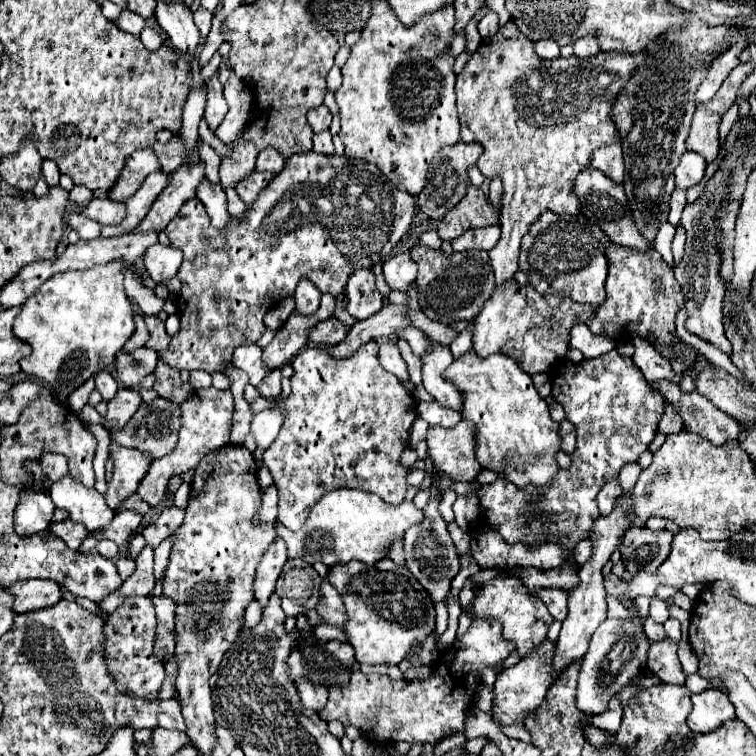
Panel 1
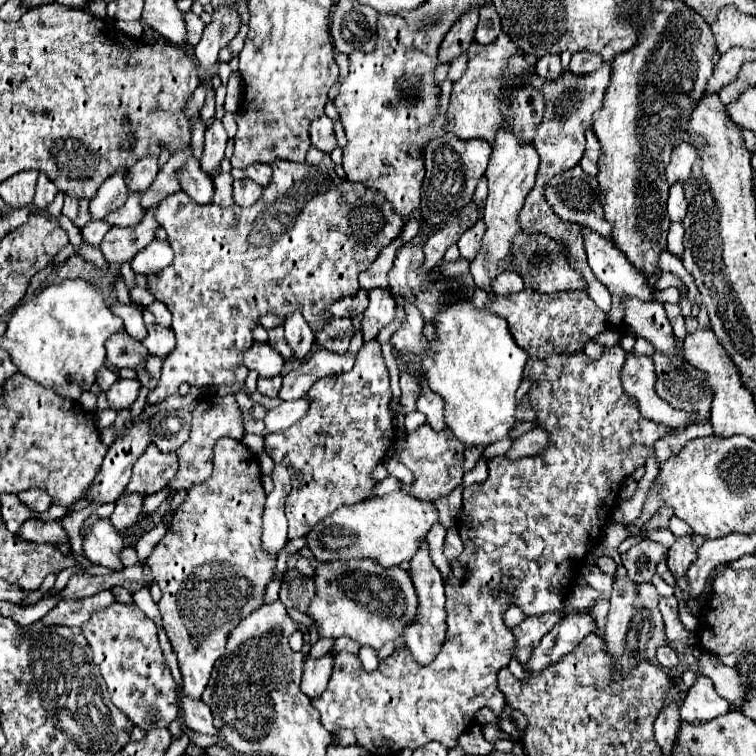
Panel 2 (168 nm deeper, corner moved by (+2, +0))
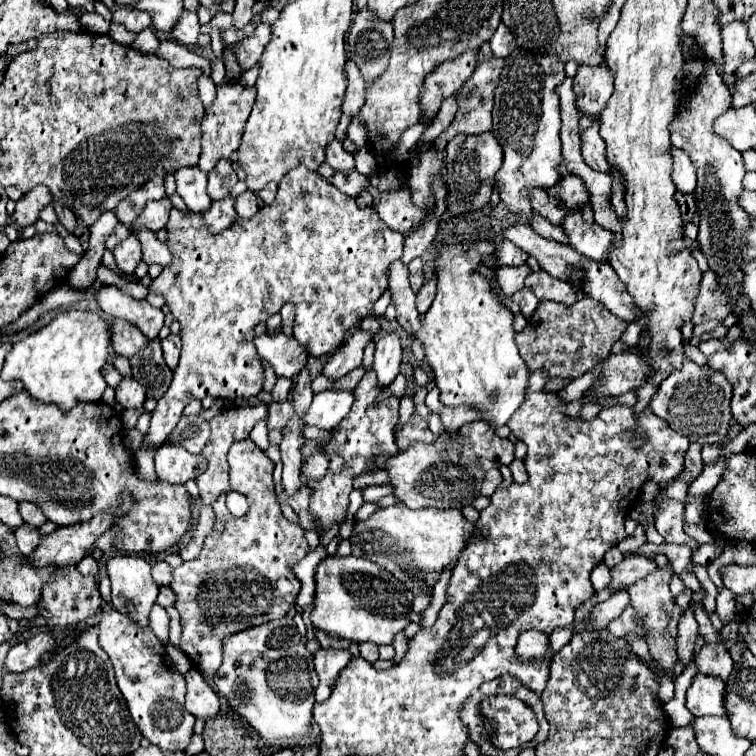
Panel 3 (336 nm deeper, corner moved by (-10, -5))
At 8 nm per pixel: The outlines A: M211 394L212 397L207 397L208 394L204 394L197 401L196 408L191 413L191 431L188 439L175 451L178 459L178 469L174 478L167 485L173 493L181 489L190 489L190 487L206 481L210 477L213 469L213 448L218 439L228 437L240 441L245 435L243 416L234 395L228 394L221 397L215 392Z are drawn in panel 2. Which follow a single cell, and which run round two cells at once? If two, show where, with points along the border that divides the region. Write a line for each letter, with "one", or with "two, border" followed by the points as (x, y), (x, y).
A: one

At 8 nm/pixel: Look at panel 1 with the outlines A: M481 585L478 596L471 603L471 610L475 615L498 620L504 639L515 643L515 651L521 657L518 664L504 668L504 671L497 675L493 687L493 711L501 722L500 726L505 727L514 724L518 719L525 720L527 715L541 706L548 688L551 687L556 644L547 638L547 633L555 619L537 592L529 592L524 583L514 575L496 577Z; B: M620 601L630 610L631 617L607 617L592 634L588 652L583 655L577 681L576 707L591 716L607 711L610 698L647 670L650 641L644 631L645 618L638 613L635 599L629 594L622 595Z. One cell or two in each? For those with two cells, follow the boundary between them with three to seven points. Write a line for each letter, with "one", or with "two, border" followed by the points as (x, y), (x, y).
A: two, border (547, 638), (534, 648), (521, 658)
B: one

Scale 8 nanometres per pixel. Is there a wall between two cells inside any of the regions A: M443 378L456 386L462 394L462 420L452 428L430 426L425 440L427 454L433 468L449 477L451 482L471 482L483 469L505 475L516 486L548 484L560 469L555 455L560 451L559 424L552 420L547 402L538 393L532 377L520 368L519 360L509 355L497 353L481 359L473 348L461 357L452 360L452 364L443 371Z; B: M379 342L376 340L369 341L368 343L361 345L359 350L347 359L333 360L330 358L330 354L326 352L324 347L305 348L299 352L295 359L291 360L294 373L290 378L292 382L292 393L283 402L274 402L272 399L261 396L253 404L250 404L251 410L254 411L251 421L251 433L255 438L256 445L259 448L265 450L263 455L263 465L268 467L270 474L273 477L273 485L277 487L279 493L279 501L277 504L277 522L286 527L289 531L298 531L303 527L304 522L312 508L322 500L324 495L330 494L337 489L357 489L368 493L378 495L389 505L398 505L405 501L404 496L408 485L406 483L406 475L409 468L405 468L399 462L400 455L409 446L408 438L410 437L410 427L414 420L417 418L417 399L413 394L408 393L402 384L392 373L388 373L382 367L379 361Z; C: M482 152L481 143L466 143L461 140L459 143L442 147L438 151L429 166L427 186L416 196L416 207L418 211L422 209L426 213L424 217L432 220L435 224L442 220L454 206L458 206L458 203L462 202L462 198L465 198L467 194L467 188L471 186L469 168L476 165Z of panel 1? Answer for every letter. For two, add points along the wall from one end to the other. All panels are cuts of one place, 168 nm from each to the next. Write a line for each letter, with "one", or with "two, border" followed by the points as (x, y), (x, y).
A: two, border (462, 420), (466, 420), (474, 428), (474, 457), (483, 467)
B: two, border (254, 411), (277, 406), (282, 407), (286, 412), (286, 417), (275, 439), (265, 450)
C: one

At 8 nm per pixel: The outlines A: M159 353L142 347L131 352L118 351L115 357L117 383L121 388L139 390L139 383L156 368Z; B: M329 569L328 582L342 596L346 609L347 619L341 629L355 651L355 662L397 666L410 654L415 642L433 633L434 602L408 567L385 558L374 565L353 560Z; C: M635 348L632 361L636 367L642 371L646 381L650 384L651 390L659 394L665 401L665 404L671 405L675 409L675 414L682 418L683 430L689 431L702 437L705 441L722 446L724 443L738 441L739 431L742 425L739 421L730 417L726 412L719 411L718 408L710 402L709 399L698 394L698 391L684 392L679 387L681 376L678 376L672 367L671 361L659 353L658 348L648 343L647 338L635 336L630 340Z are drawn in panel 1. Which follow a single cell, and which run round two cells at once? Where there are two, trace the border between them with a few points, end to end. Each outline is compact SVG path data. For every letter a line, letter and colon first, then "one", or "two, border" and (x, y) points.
A: one
B: one
C: two, border (651, 384), (655, 380), (665, 378), (678, 385)

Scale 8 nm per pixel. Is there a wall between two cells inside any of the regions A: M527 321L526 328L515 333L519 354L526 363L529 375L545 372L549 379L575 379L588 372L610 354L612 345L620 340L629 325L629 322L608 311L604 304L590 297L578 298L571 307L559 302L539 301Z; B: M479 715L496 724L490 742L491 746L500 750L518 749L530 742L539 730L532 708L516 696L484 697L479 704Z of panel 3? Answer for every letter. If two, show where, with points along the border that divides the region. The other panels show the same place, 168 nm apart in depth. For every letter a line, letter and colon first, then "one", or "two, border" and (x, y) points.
A: one
B: one

